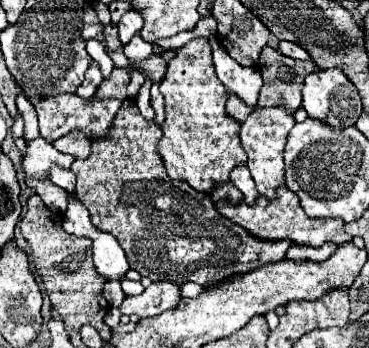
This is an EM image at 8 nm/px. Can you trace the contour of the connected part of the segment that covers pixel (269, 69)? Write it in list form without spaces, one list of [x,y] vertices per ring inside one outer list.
[[[267,45],[259,55],[257,67],[263,75],[263,87],[257,105],[285,105],[293,113],[301,105],[303,79],[315,69],[313,61],[297,61],[285,57]]]

